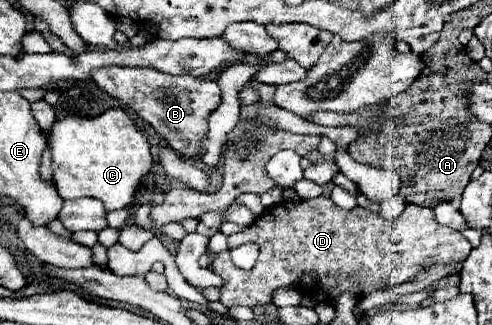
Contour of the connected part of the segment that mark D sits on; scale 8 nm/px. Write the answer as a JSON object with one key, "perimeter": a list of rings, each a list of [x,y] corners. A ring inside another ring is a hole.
{"perimeter":[[[320,195],[316,199],[300,199],[300,201],[282,201],[274,207],[268,207],[252,225],[244,227],[240,233],[232,233],[228,237],[228,249],[240,247],[244,243],[258,243],[260,255],[256,265],[250,271],[238,269],[228,251],[222,251],[212,267],[214,273],[224,279],[222,285],[222,305],[234,307],[234,305],[264,305],[272,301],[272,295],[276,289],[284,287],[296,287],[302,295],[314,295],[322,303],[334,303],[334,299],[342,293],[350,293],[354,299],[364,299],[374,291],[386,291],[392,289],[392,285],[406,283],[412,277],[418,277],[428,267],[452,267],[466,259],[472,245],[454,229],[444,227],[436,221],[434,209],[424,205],[408,205],[400,217],[394,221],[384,219],[380,213],[368,211],[364,207],[354,207],[350,211],[340,209],[330,197]],[[310,275],[314,277],[314,285],[306,287],[302,283],[302,277]]]}

